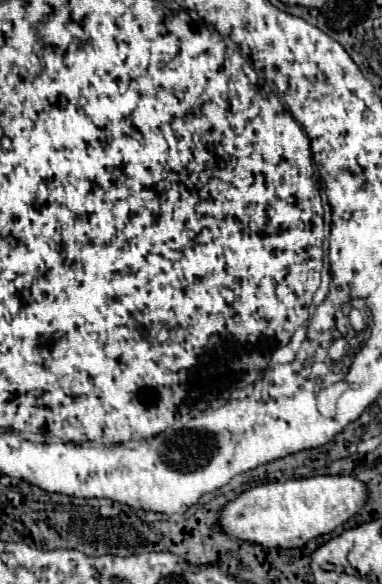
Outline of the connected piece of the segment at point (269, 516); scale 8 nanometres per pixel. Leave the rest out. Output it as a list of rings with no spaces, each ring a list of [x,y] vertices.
[[[312,476],[262,484],[242,492],[220,510],[220,528],[228,536],[264,548],[300,548],[308,540],[328,534],[352,518],[364,506],[366,496],[366,486],[352,476]]]

